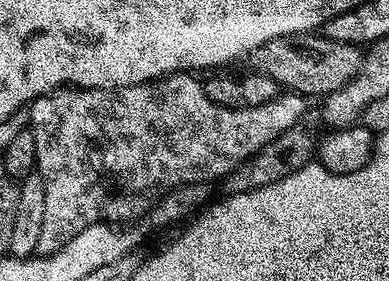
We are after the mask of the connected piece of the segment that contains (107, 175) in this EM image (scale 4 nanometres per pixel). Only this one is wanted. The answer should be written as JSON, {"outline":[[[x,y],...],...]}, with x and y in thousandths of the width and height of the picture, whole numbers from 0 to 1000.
{"outline":[[[470,256],[465,263],[432,263],[393,292],[362,292],[347,306],[306,306],[301,313],[254,313],[247,320],[213,320],[208,313],[162,313],[139,324],[136,335],[116,335],[87,352],[72,388],[77,399],[75,459],[93,498],[93,605],[108,623],[113,641],[113,811],[103,811],[103,868],[98,904],[131,904],[162,875],[177,847],[195,826],[206,826],[219,804],[231,804],[242,790],[283,790],[285,783],[334,783],[342,762],[373,765],[388,744],[391,722],[419,683],[450,676],[458,662],[481,655],[530,655],[537,633],[578,637],[591,609],[630,577],[668,527],[679,527],[720,470],[751,456],[761,427],[771,427],[792,388],[789,352],[774,335],[753,327],[717,331],[712,349],[694,363],[681,363],[666,377],[640,377],[599,391],[576,384],[545,356],[524,327],[519,292],[496,260]]]}

